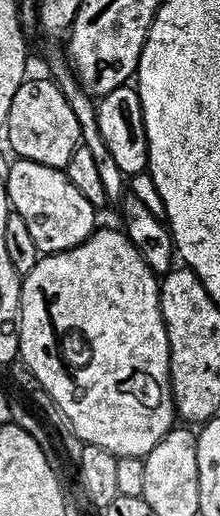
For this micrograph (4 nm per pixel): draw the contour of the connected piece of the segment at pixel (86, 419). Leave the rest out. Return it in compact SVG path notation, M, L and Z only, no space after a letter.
M95 229L94 233L87 236L83 242L76 244L67 250L61 250L55 254L44 254L39 257L36 268L32 268L32 272L28 272L21 279L22 296L20 299L20 313L18 315L18 352L20 360L32 372L32 376L36 376L36 380L40 380L42 387L48 392L48 396L52 396L52 400L60 408L60 412L64 412L64 416L68 416L68 420L72 424L72 428L76 432L79 443L88 445L99 445L100 448L107 449L108 452L117 455L119 459L123 458L141 458L145 459L148 452L152 452L152 448L156 448L156 444L160 444L160 440L164 435L176 426L176 411L174 409L174 396L170 392L170 349L168 348L168 332L164 328L164 320L162 319L162 309L160 308L160 296L158 295L159 279L148 268L148 264L144 264L144 256L140 256L140 252L136 252L136 248L128 240L128 236L121 229L102 230Z

